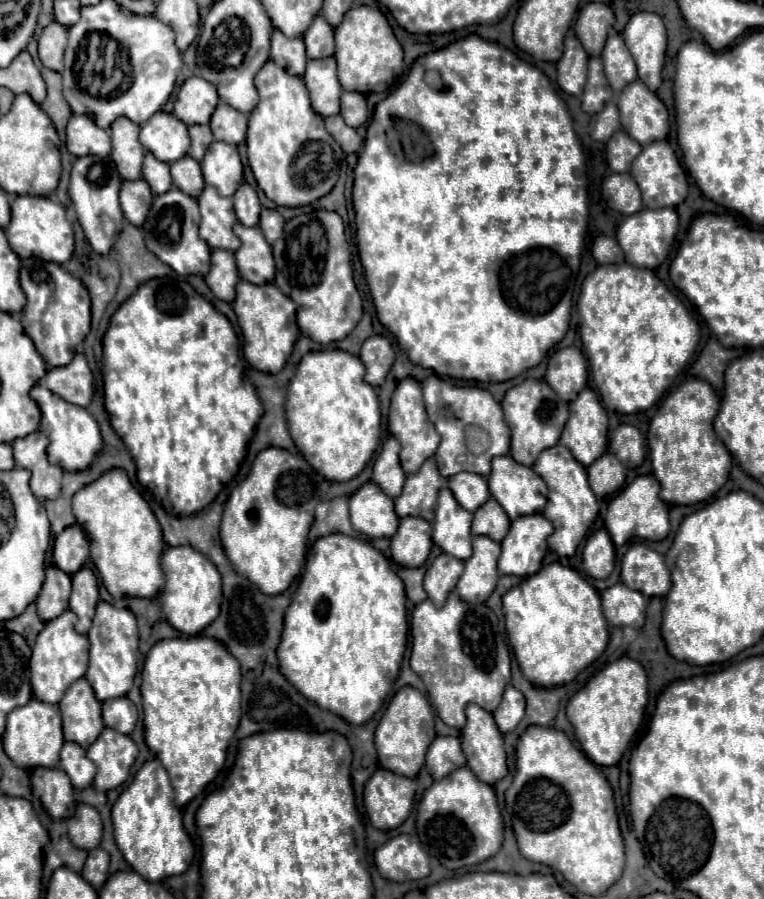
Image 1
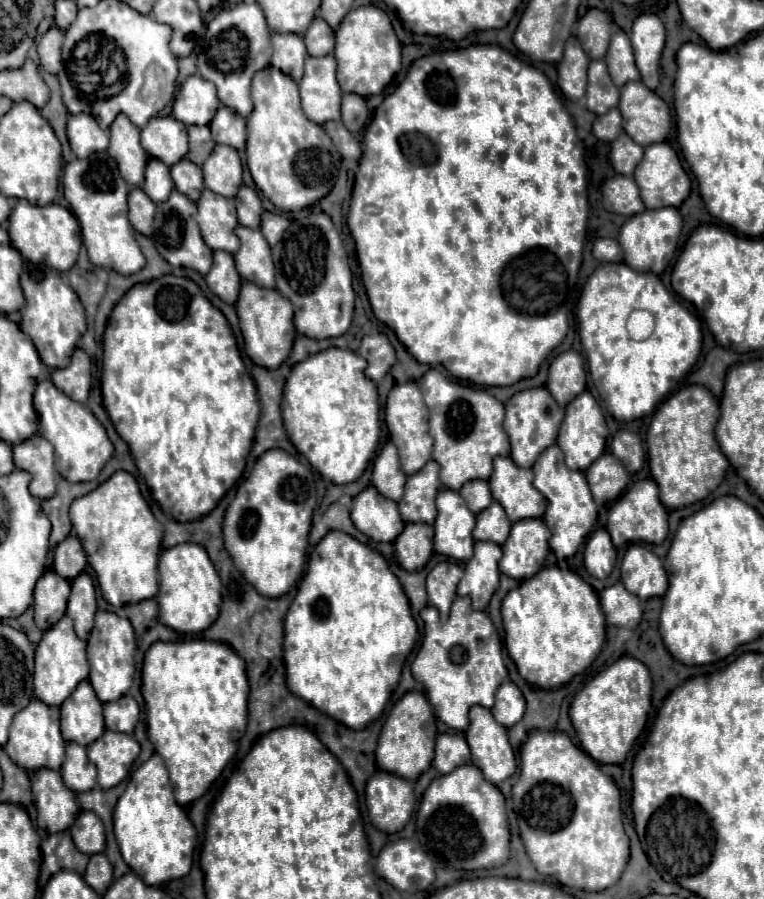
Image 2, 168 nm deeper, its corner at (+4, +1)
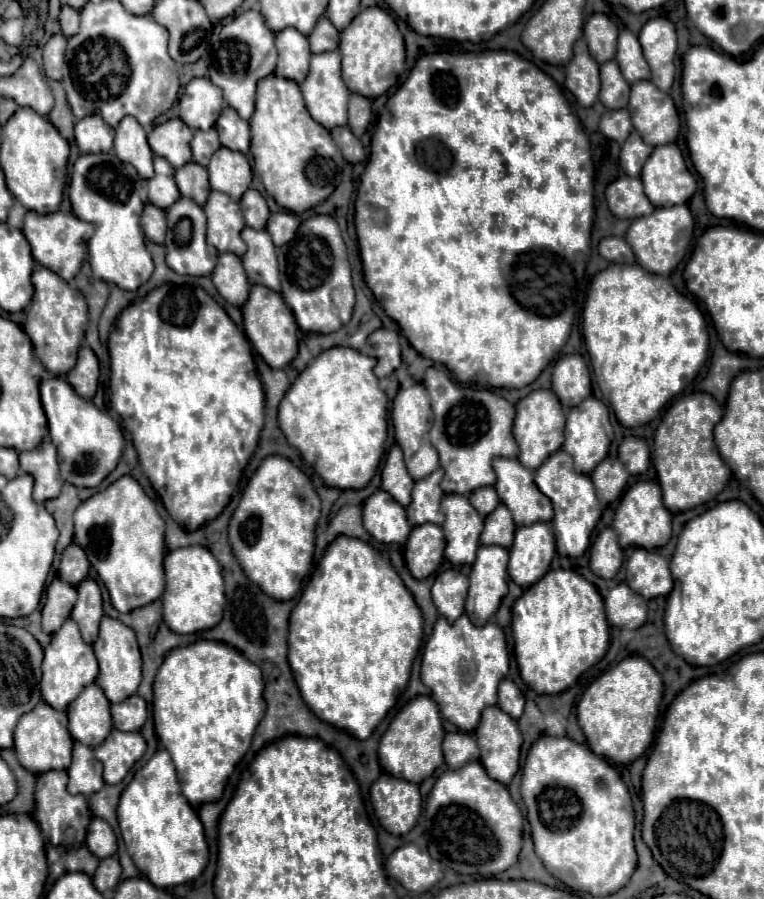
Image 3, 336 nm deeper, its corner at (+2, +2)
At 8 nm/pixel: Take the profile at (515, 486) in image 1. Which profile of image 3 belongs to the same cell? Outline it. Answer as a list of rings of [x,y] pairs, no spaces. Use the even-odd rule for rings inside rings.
[[[495,458],[493,468],[497,474],[495,490],[511,510],[517,526],[549,522],[553,518],[551,500],[535,486],[533,470],[527,470],[515,458]]]

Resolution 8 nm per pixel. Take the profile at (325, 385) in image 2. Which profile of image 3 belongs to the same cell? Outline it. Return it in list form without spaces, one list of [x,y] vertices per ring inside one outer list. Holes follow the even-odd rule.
[[[329,348],[311,360],[279,404],[279,428],[287,442],[301,452],[303,460],[311,464],[331,488],[363,488],[375,474],[383,456],[383,444],[387,438],[387,396],[373,374],[375,362],[375,358],[353,348]]]

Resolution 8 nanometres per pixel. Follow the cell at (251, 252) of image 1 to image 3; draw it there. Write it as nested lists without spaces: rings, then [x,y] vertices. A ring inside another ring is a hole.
[[[243,228],[241,238],[247,244],[247,252],[241,258],[245,274],[251,284],[261,284],[271,290],[281,290],[279,286],[279,266],[275,246],[267,230]]]

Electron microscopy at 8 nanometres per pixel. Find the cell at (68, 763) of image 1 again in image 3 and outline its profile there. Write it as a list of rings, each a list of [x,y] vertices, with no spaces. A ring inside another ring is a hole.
[[[75,742],[73,746],[73,762],[67,770],[69,774],[69,784],[67,790],[71,794],[93,794],[103,788],[103,766],[101,762],[93,756],[93,750],[89,746],[83,746],[81,742]]]

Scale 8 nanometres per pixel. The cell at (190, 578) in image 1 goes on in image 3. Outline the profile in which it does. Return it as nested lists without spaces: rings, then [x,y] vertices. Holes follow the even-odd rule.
[[[187,546],[165,556],[165,594],[163,620],[177,634],[193,634],[217,626],[223,618],[225,586],[219,562],[203,546]]]

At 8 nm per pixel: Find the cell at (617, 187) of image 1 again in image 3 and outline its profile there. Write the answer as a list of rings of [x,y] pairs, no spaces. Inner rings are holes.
[[[621,176],[611,182],[605,190],[607,206],[617,218],[639,218],[643,214],[651,214],[655,206],[651,206],[649,198],[643,194],[643,184],[639,178]]]

